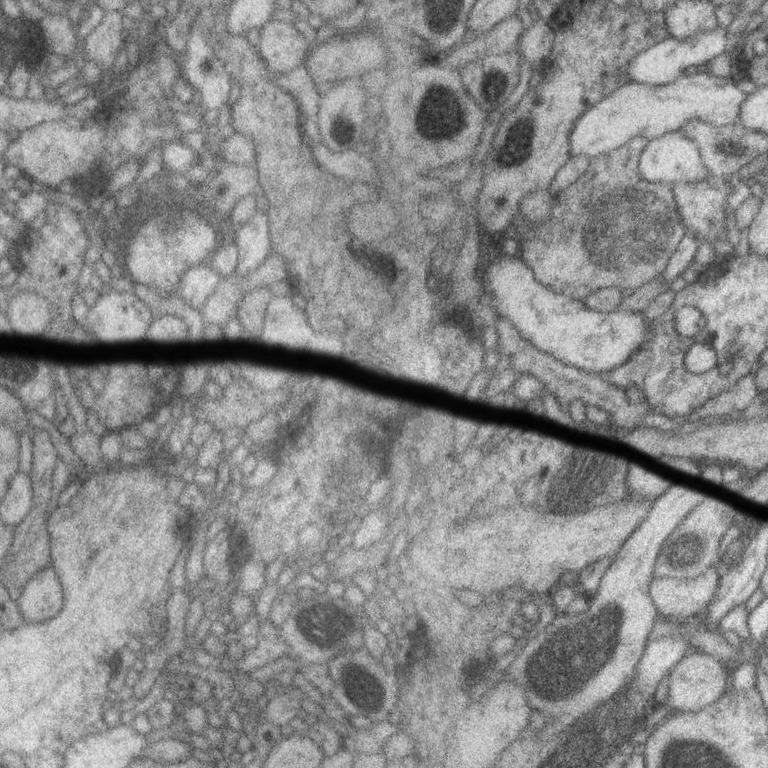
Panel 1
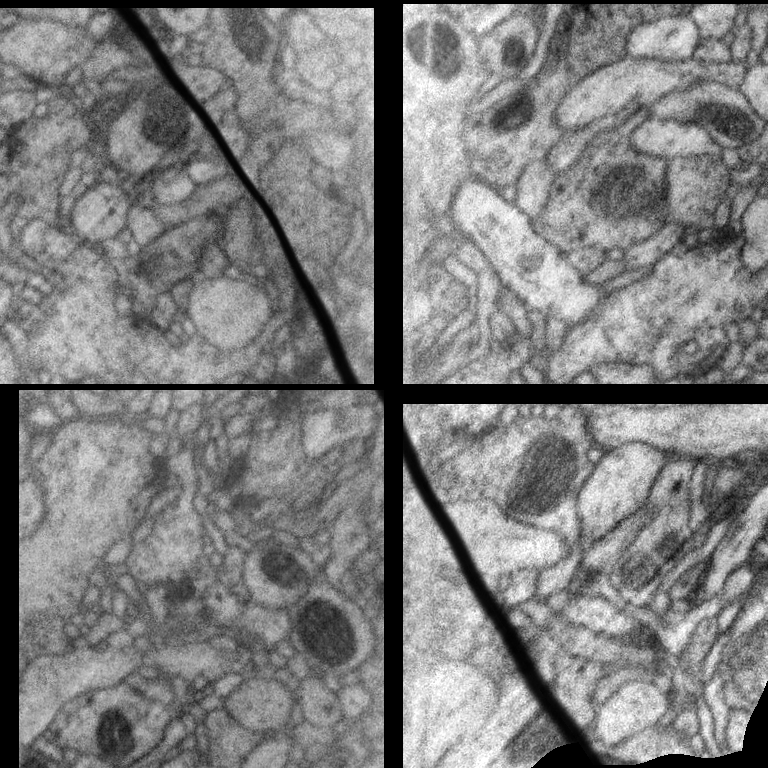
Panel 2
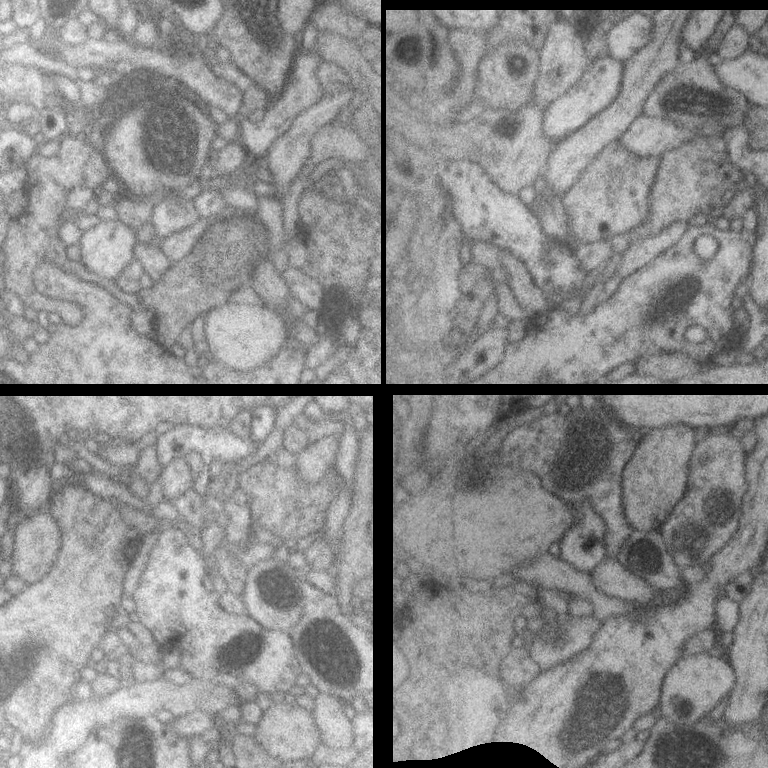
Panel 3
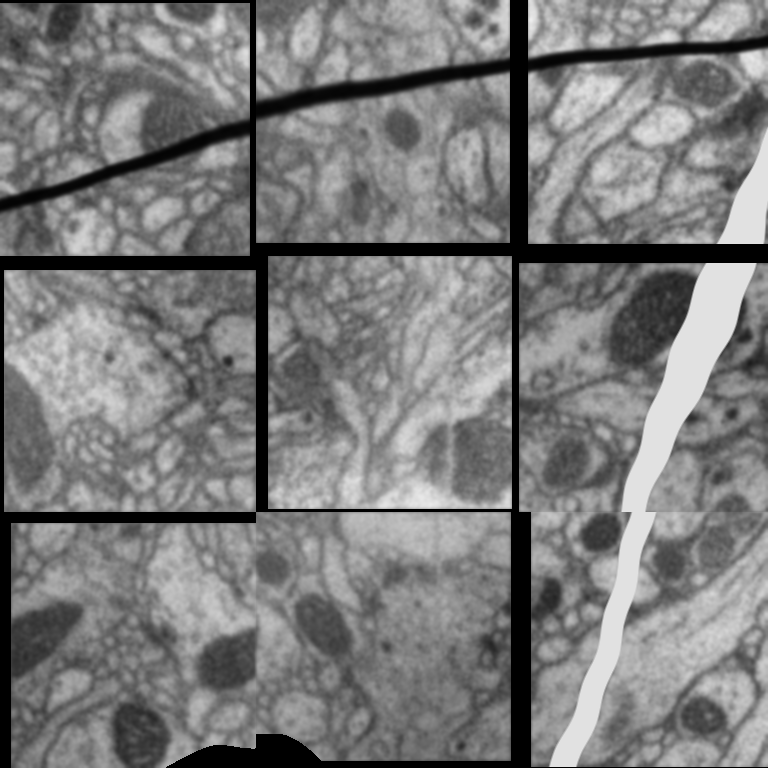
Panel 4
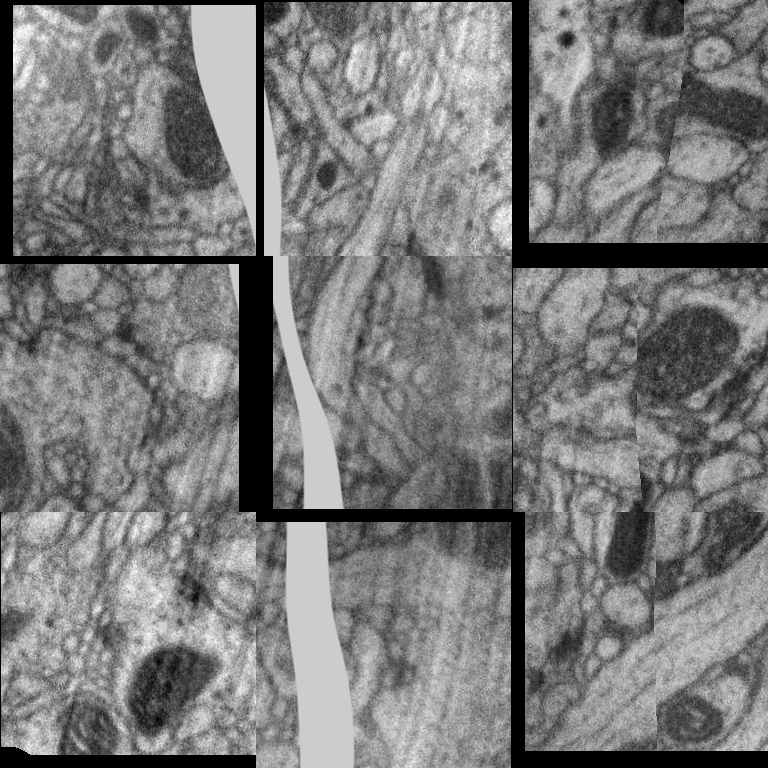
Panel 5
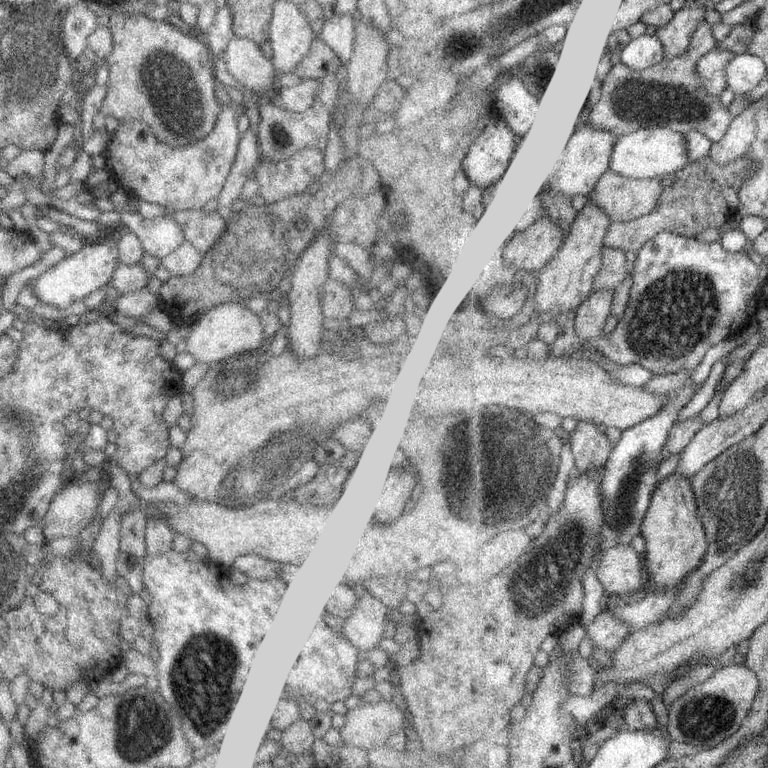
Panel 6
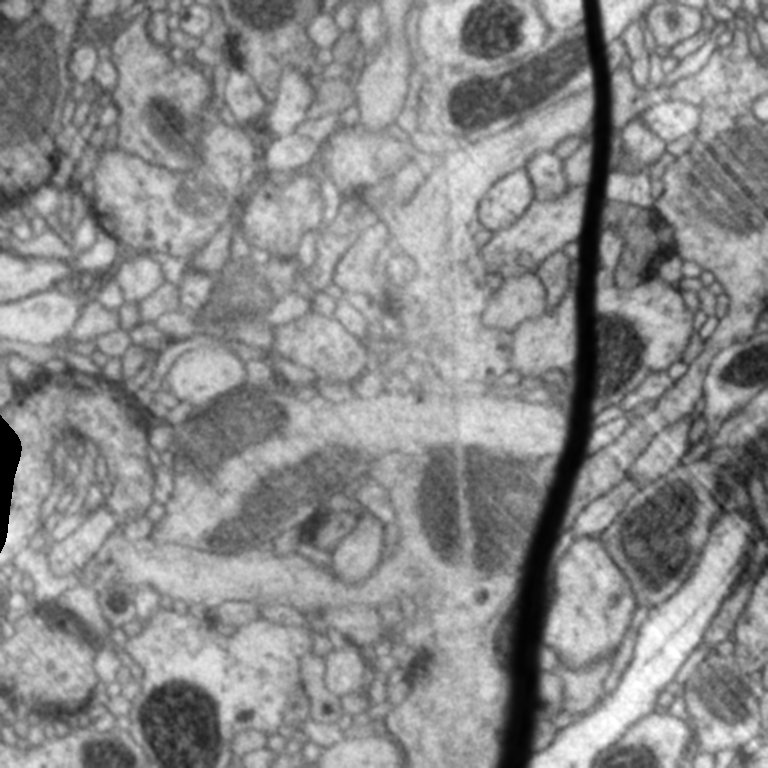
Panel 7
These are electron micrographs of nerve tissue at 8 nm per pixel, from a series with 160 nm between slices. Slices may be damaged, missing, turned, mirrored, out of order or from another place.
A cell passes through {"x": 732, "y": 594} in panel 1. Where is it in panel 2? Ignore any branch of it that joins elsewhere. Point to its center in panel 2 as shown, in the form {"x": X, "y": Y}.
{"x": 737, "y": 548}

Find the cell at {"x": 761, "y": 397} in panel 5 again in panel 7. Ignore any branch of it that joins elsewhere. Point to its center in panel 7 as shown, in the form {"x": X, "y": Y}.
{"x": 674, "y": 445}

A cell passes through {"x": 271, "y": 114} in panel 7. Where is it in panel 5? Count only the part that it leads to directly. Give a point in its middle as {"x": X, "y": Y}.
{"x": 360, "y": 70}

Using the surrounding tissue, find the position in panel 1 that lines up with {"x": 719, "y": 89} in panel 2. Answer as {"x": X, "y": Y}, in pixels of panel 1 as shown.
{"x": 705, "y": 112}

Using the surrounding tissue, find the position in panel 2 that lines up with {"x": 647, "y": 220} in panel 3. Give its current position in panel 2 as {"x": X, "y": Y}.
{"x": 633, "y": 226}

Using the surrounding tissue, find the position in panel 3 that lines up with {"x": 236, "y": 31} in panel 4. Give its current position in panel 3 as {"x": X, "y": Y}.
{"x": 218, "y": 6}

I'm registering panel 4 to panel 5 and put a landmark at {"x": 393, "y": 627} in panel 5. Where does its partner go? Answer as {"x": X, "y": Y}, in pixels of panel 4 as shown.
{"x": 361, "y": 572}

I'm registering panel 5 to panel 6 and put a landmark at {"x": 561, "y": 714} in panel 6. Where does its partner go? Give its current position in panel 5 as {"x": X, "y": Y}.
{"x": 559, "y": 734}

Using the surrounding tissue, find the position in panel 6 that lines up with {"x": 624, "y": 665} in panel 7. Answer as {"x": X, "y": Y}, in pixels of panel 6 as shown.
{"x": 704, "y": 619}

